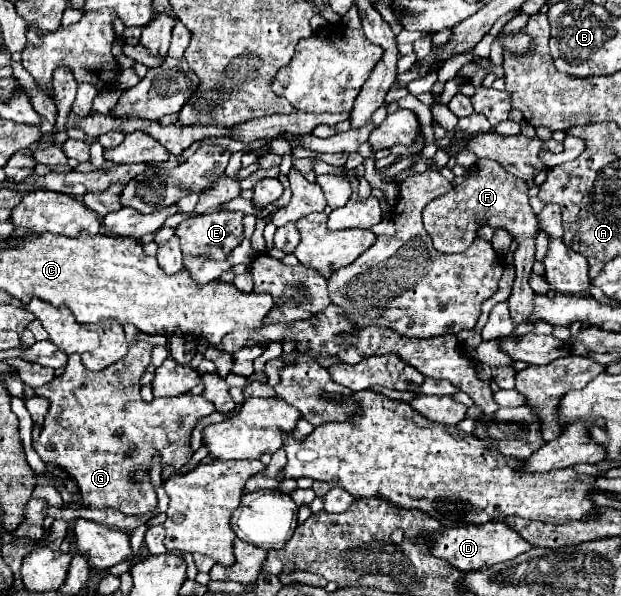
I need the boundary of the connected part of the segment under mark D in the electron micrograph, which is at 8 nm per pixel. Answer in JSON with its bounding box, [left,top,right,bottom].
[431,523,533,571]

